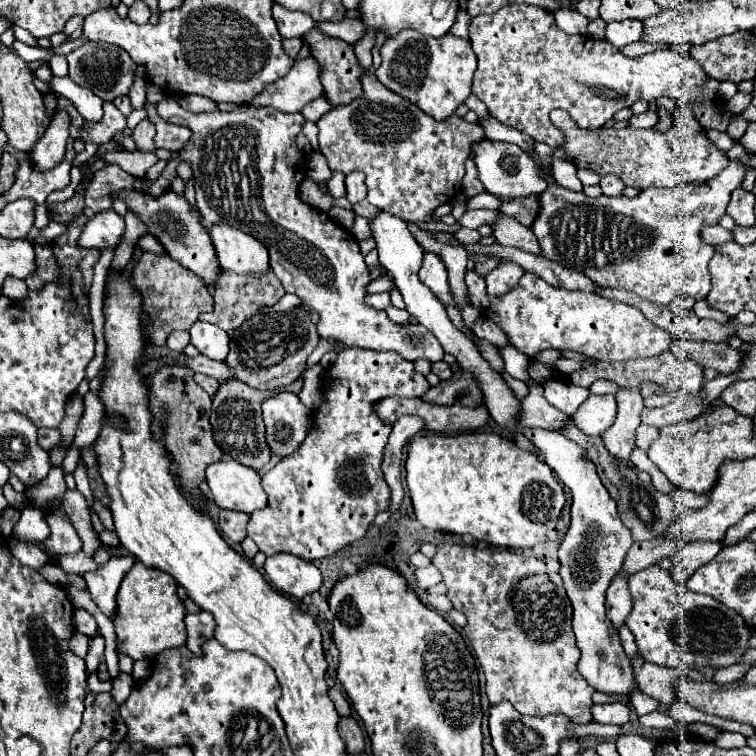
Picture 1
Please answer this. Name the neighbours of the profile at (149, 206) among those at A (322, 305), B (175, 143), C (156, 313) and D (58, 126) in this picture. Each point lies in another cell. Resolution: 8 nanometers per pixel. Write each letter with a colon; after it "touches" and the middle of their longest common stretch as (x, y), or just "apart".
A: touches (199, 219)
B: apart
C: touches (188, 269)
D: apart

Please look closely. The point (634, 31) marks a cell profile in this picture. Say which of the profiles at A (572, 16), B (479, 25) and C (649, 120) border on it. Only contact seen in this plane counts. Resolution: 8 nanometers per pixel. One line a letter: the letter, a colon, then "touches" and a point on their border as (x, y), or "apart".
A: apart
B: touches (612, 43)
C: apart

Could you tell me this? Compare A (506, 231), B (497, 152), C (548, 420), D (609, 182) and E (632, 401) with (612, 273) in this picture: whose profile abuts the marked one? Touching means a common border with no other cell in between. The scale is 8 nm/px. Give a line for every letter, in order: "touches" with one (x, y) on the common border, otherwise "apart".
A: touches (537, 240)
B: touches (542, 178)
C: apart
D: touches (611, 196)
E: apart

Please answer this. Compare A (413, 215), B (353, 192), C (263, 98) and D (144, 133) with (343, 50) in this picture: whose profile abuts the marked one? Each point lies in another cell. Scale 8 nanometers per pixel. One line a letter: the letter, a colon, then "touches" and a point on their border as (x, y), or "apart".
A: touches (357, 96)
B: apart
C: touches (319, 73)
D: apart

